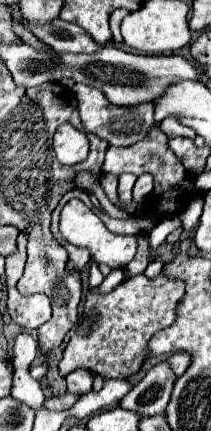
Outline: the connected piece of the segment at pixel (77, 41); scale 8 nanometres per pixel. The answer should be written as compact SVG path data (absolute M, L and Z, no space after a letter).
M56 19L50 25L44 27L32 27L26 21L22 21L30 31L44 43L48 43L58 53L96 53L104 49L106 45L98 45L82 27L74 23L66 23L62 19Z

